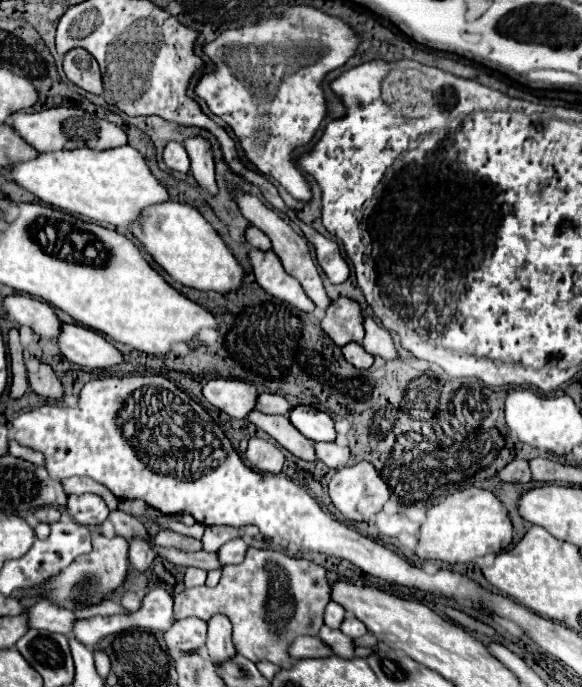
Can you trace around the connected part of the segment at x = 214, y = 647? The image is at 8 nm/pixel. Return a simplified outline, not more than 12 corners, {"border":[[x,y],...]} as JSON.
{"border":[[214,614],[208,620],[212,662],[236,654],[230,618]]}

